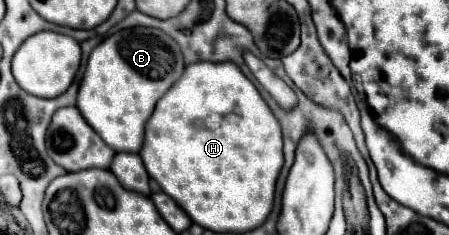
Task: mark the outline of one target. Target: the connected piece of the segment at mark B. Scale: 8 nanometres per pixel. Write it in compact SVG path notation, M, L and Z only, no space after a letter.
M148 27L118 31L92 51L80 83L76 107L114 151L138 153L144 143L144 125L148 117L158 99L182 77L184 67L178 43L164 31Z

